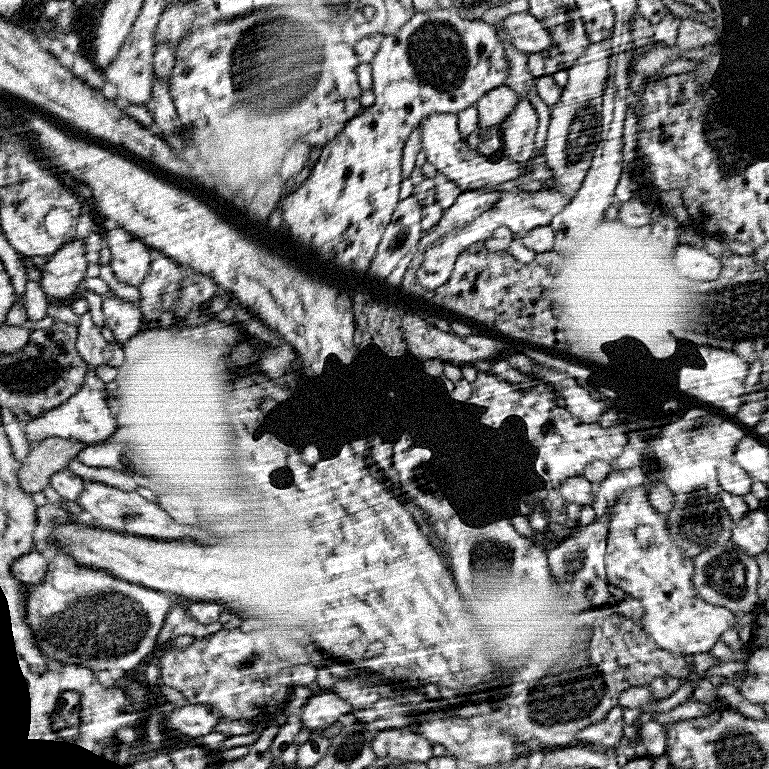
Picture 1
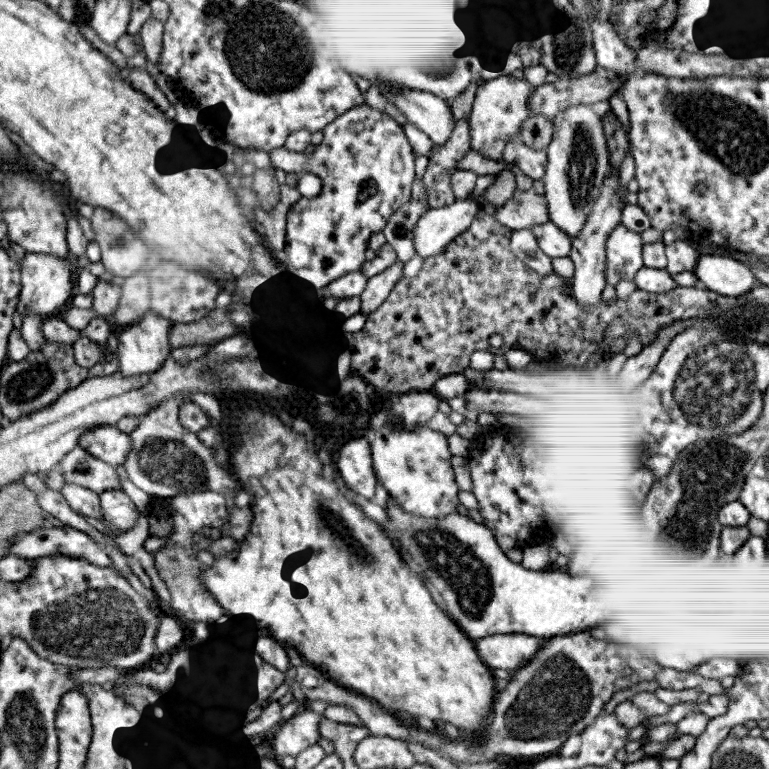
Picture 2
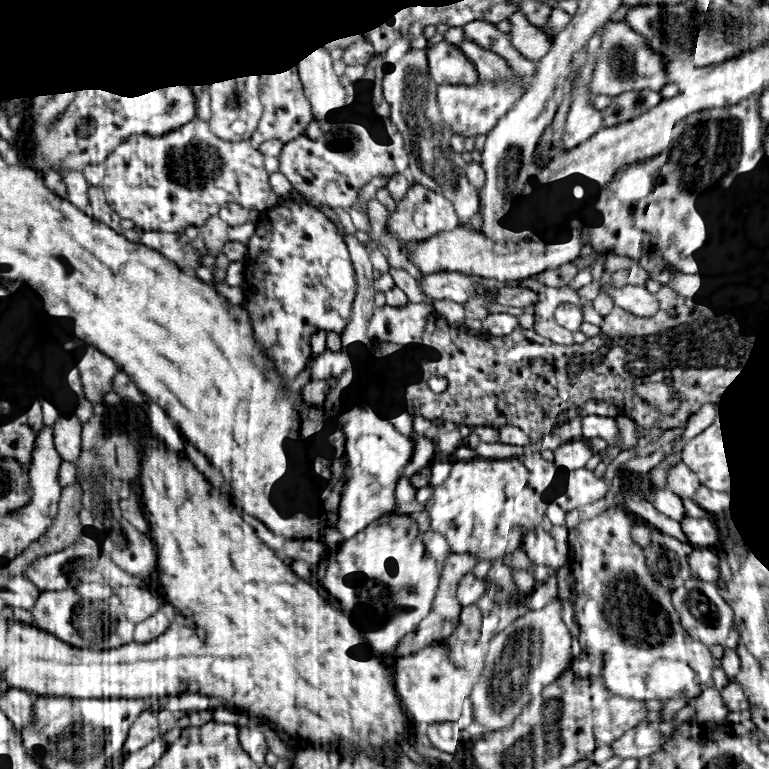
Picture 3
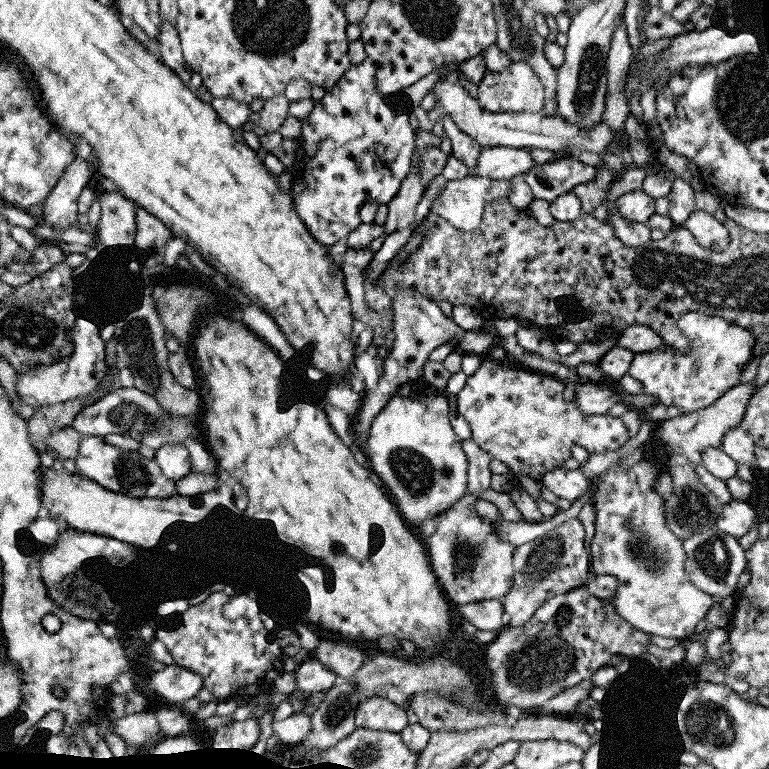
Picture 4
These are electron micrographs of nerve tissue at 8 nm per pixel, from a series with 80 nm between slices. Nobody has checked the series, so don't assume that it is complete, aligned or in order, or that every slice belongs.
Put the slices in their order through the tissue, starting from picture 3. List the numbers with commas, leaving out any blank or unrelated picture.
3, 4, 1, 2

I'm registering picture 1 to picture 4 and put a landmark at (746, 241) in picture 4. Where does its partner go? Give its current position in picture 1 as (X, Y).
(729, 266)

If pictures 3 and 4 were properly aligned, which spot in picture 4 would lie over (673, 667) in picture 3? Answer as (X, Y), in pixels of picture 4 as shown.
(669, 605)

